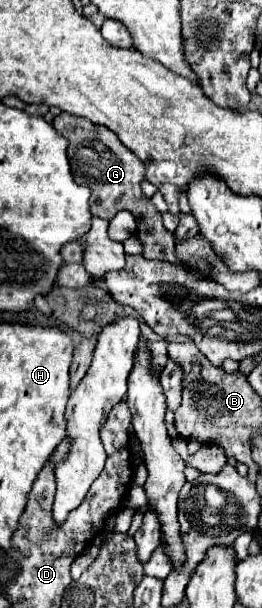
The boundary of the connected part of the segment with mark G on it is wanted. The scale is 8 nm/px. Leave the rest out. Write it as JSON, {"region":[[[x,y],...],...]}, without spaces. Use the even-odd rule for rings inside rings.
{"region":[[[65,112],[55,116],[53,126],[59,134],[63,134],[69,140],[67,154],[69,154],[71,172],[73,172],[75,180],[79,184],[89,184],[93,188],[91,214],[99,216],[103,220],[111,220],[117,212],[129,210],[135,216],[135,222],[137,222],[135,236],[143,244],[141,256],[171,262],[171,264],[177,264],[177,266],[189,270],[175,256],[175,240],[173,240],[173,234],[165,230],[163,220],[161,220],[161,212],[141,192],[141,182],[145,180],[143,162],[135,154],[131,154],[129,148],[123,146],[123,142],[117,138],[117,134],[113,134],[109,128],[95,126],[85,118],[71,116],[71,114],[65,114]]]}

